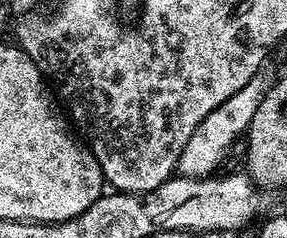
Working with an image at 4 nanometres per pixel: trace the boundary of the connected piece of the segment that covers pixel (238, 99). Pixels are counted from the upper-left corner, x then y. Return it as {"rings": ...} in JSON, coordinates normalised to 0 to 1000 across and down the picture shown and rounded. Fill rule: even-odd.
{"rings":[[[913,298],[889,311],[843,374],[805,399],[805,416],[791,416],[791,433],[763,433],[763,450],[749,450],[749,466],[735,466],[735,483],[721,483],[721,500],[707,500],[707,517],[693,517],[679,550],[666,550],[666,584],[652,584],[638,651],[624,651],[617,727],[627,739],[739,744],[767,714],[756,706],[780,685],[784,655],[812,626],[812,588],[864,546],[889,462],[902,454],[902,433],[916,433],[923,378],[944,353],[944,324],[934,324],[930,307]]]}

